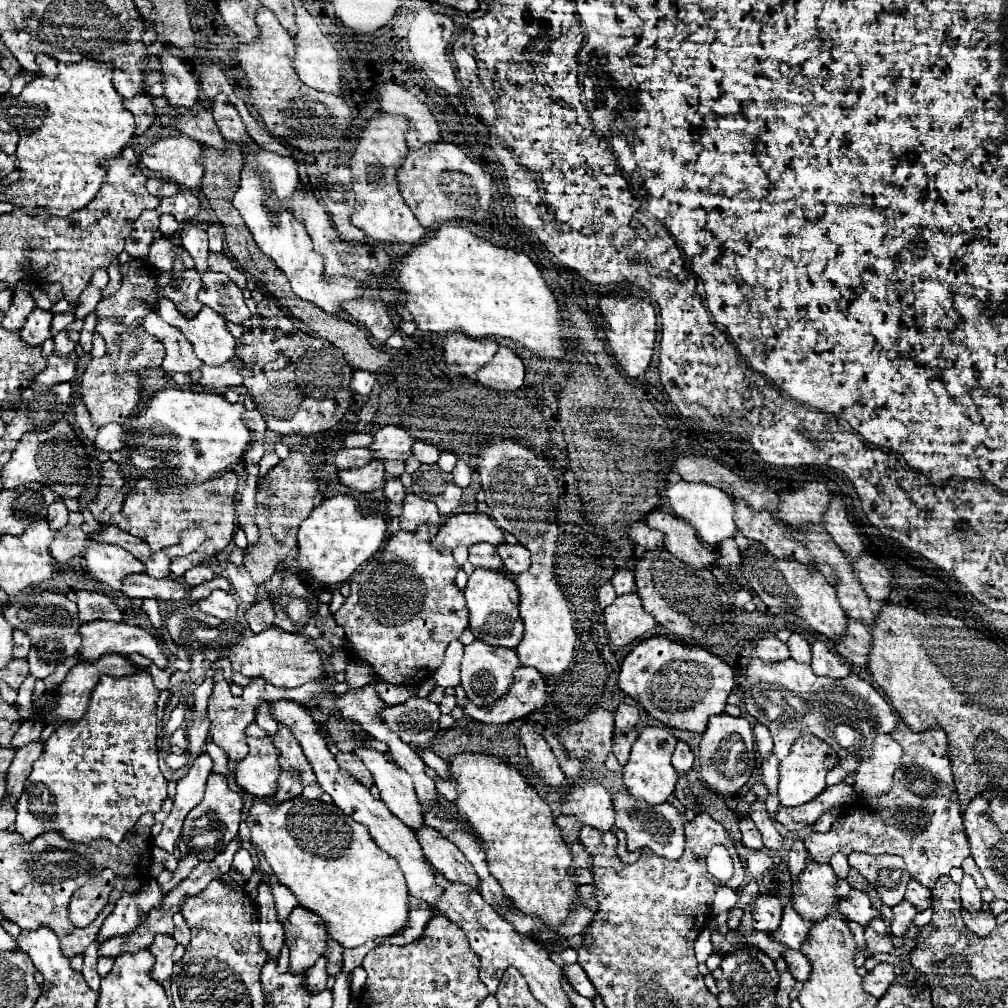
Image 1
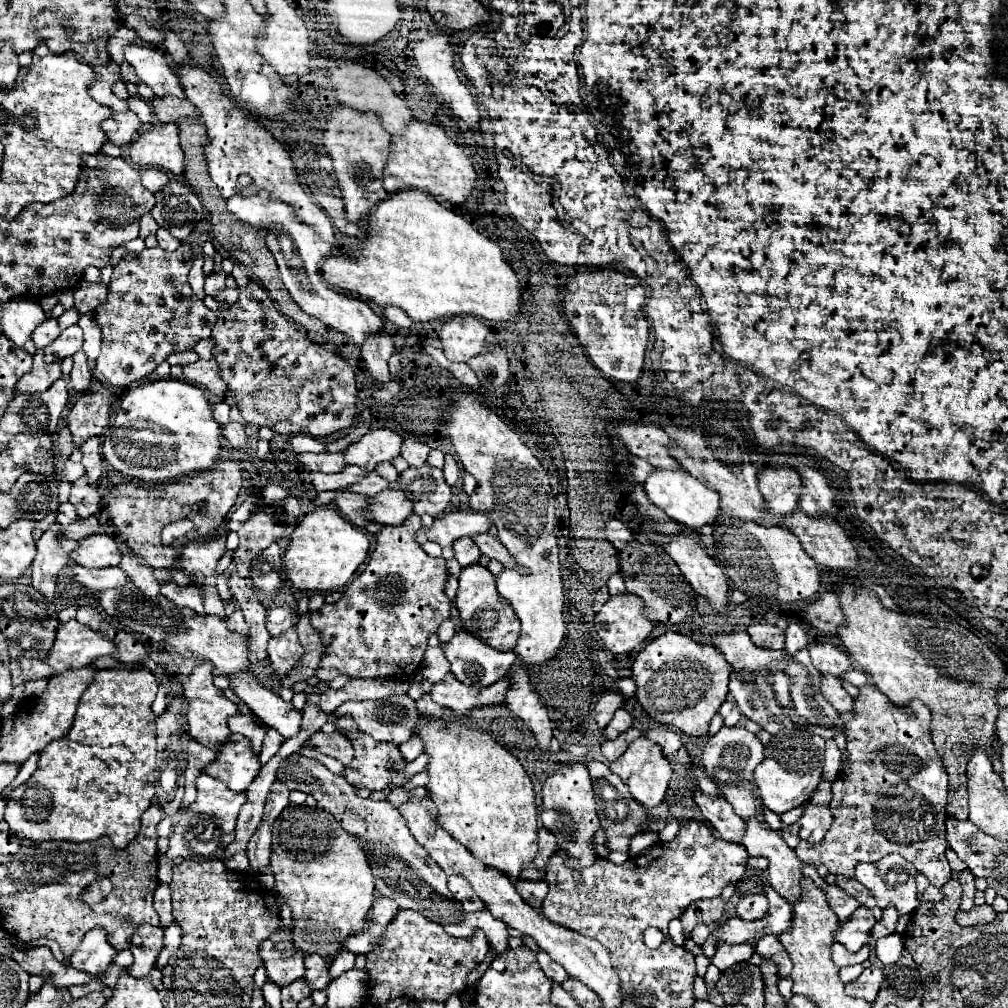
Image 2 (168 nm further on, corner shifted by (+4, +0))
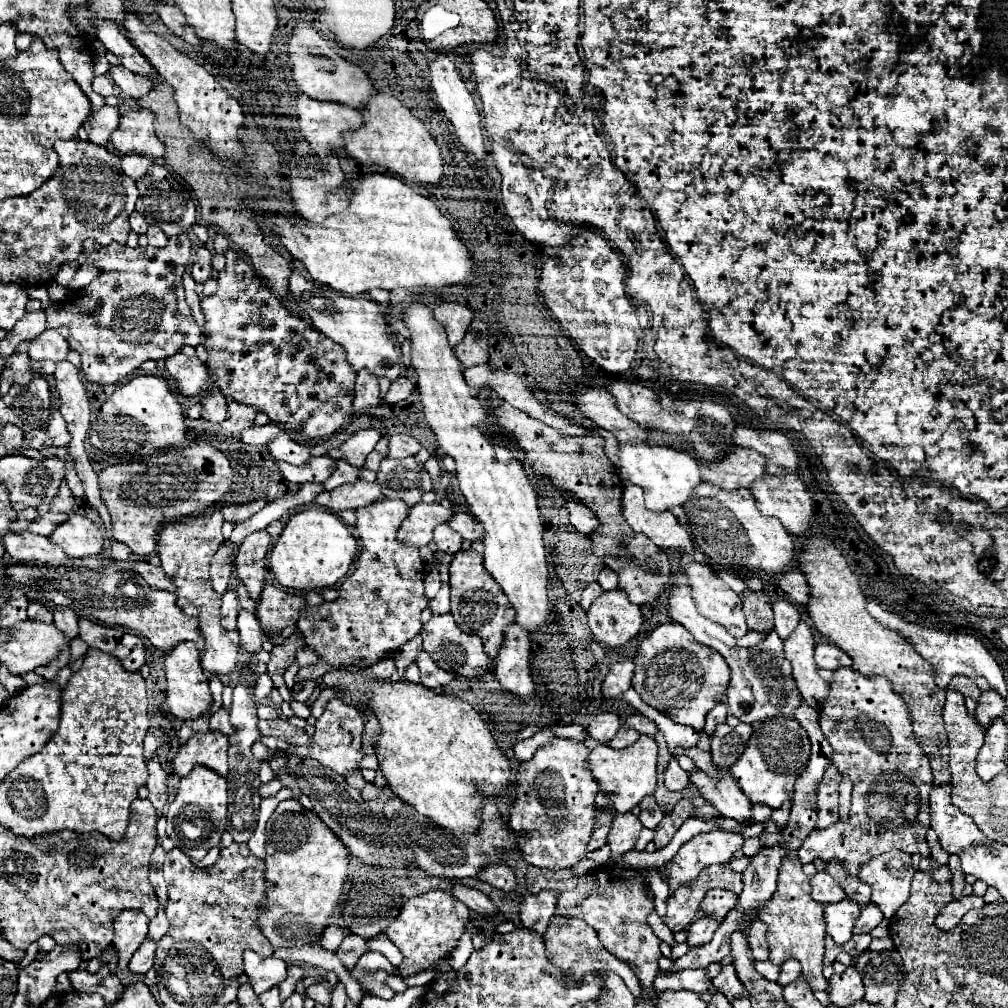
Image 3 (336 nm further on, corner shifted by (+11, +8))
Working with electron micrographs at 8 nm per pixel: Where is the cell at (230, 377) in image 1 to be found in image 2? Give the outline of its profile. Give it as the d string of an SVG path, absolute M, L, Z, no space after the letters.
M215 359L211 361L195 361L191 365L183 367L183 379L209 389L213 395L221 395L227 391L227 383L223 381L223 377L219 377L219 363Z

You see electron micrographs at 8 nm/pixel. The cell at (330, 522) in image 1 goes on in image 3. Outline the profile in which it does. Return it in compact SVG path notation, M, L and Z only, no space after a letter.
M320 507L304 509L290 517L270 553L270 569L278 583L296 591L322 591L336 585L356 557L356 539L336 513Z

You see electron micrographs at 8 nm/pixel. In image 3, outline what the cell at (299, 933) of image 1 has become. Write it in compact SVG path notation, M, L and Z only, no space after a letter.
M246 951L244 953L244 973L256 995L276 987L280 981L286 979L286 963L276 957L260 959L258 953Z

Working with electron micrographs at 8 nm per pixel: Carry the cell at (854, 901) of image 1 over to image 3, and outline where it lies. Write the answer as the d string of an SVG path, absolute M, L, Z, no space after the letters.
M826 871L822 873L816 873L812 879L810 879L810 895L814 901L822 903L822 905L828 905L832 901L840 901L846 897L842 885L838 881L834 881Z

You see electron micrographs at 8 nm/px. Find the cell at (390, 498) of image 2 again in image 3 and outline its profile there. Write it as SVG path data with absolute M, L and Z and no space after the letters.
M354 481L348 485L340 485L334 491L322 491L314 503L332 511L340 513L344 509L358 509L368 503L374 503L382 497L382 489L378 483L368 483L368 481Z

